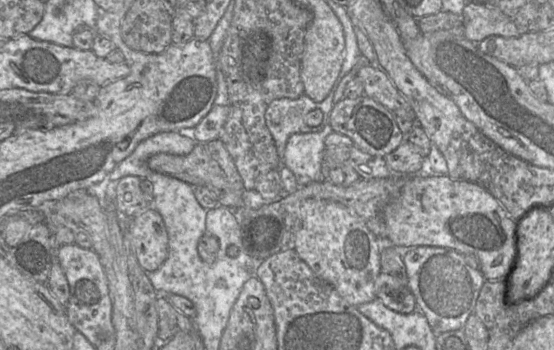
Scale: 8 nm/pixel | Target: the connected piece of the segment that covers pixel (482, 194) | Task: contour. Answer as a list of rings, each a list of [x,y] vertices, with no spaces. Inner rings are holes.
[[[413,175],[407,177],[407,181],[404,184],[401,192],[397,198],[388,203],[382,210],[382,218],[385,222],[387,229],[387,239],[395,246],[403,247],[416,247],[420,245],[433,246],[433,247],[444,247],[456,250],[460,253],[469,254],[474,256],[478,261],[480,271],[486,280],[507,280],[512,276],[510,271],[516,256],[516,246],[515,246],[515,233],[517,227],[517,221],[512,219],[504,207],[494,198],[485,188],[479,184],[468,182],[466,180],[455,180],[449,176],[445,175]]]

